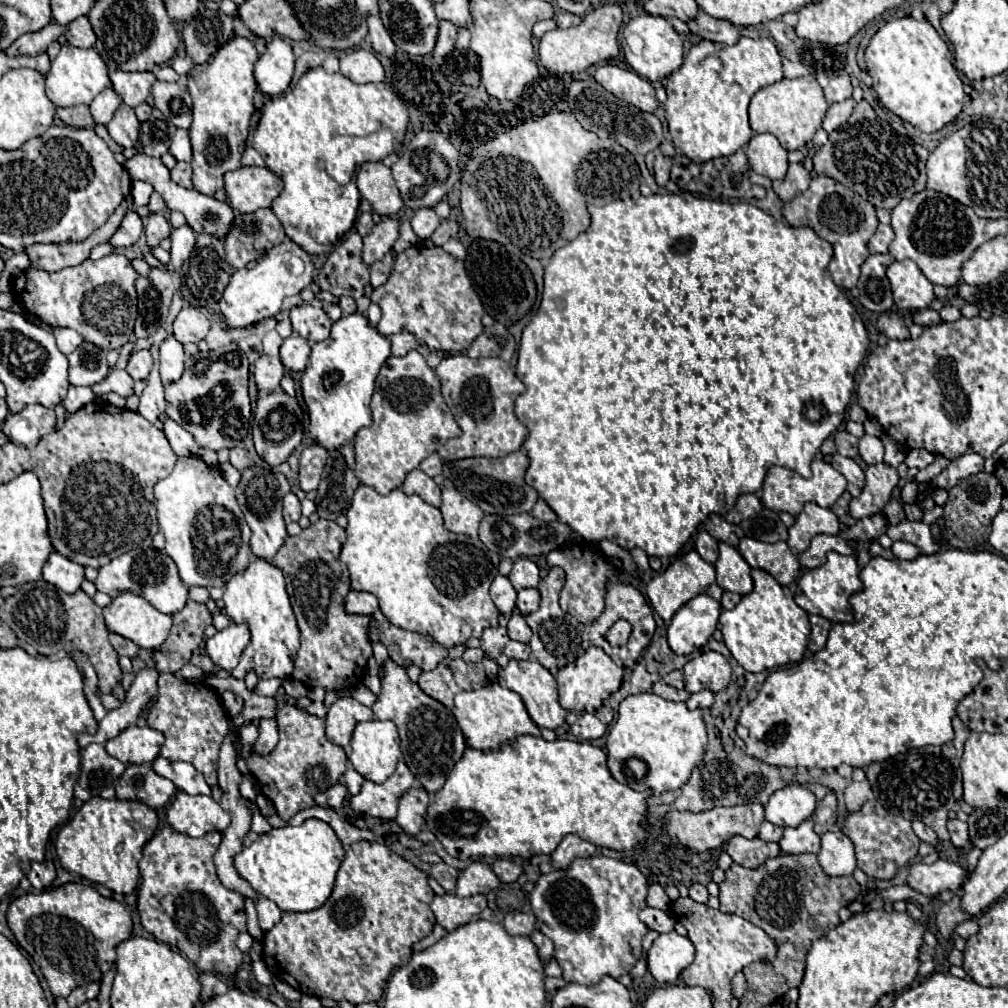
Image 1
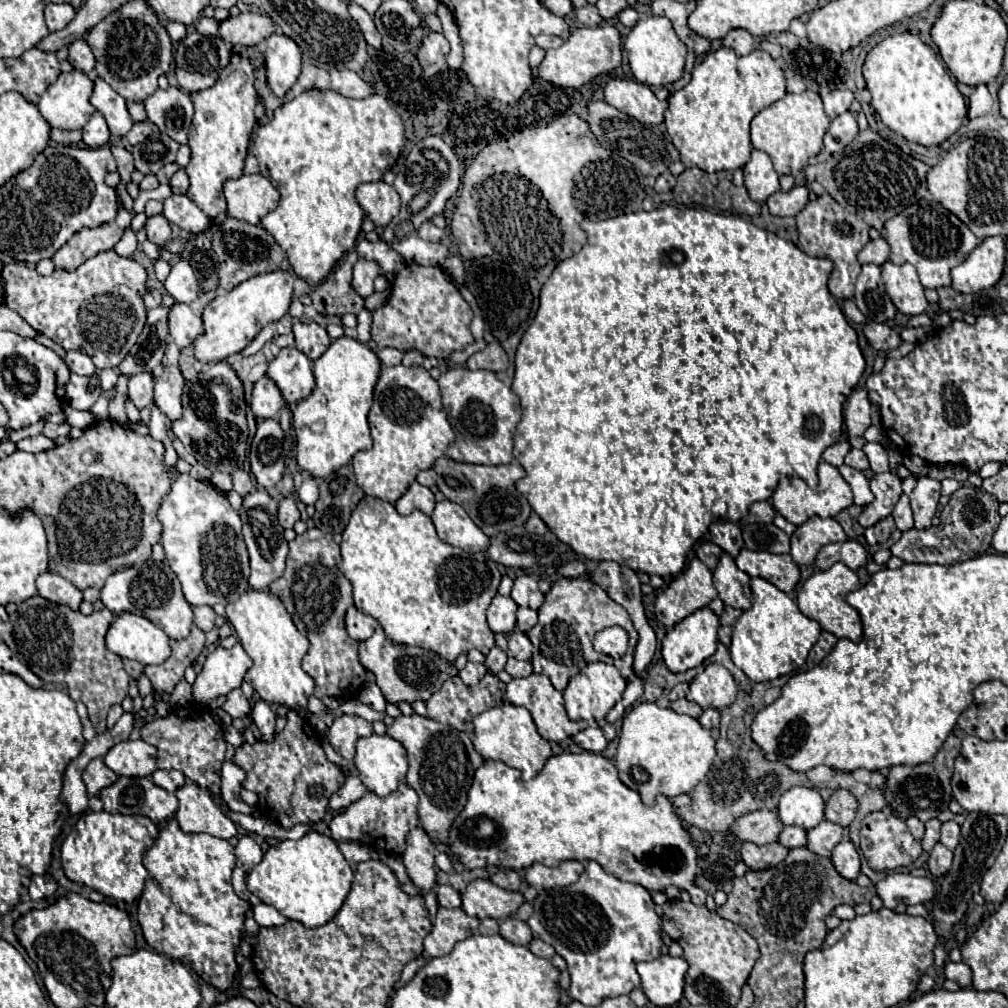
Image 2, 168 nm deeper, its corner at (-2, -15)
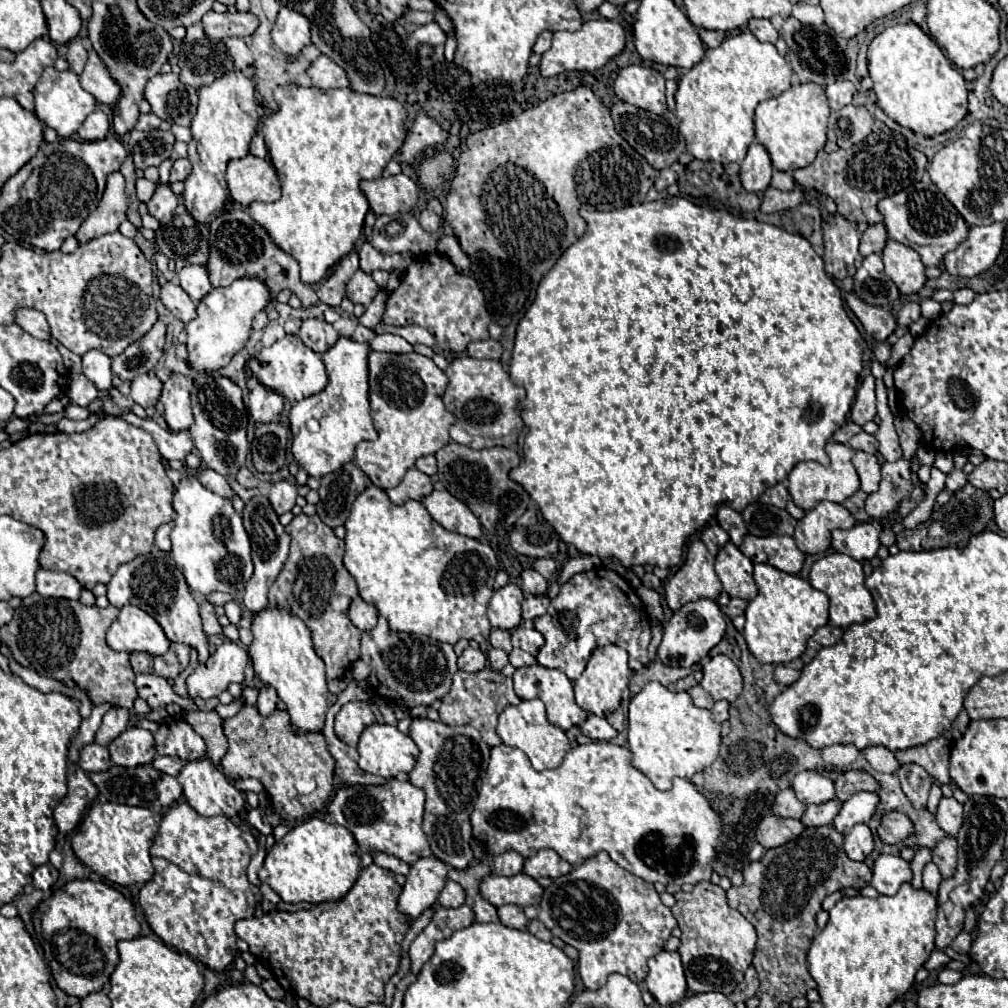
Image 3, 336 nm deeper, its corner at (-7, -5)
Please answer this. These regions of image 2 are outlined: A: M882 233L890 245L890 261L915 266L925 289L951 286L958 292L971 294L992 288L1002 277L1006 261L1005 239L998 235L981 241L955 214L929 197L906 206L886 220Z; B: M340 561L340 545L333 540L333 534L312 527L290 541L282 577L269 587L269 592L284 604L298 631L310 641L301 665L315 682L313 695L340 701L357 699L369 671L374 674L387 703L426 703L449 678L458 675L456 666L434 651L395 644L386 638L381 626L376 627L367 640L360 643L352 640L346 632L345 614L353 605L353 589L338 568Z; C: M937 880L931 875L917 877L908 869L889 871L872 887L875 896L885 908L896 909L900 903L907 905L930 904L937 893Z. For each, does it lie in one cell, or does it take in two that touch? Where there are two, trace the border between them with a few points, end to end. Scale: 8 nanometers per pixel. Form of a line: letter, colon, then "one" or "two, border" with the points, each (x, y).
A: two, border (981, 241), (950, 272), (951, 285)
B: two, border (359, 643), (357, 650), (358, 660), (367, 670)
C: one

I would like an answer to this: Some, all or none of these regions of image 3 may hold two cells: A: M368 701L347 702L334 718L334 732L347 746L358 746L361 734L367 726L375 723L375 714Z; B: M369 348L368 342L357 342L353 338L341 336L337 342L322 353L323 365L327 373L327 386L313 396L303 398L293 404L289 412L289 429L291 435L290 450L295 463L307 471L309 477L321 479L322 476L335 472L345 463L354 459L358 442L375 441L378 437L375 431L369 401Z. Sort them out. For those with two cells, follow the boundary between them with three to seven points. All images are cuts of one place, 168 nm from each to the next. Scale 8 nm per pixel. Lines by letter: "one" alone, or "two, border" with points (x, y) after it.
A: one
B: one

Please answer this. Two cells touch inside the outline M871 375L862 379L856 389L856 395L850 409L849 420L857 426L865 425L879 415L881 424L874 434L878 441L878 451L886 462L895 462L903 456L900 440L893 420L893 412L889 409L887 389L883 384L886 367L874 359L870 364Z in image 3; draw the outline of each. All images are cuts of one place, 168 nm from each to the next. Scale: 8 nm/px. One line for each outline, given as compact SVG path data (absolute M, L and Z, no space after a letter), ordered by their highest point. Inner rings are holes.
M874 359L870 364L871 375L876 379L876 397L877 397L877 411L881 419L879 429L874 434L878 441L878 451L886 462L895 462L900 460L903 456L902 447L899 445L900 440L897 436L897 430L893 420L893 412L889 409L887 400L887 389L883 384L883 376L886 367Z
M873 375L862 379L856 389L856 395L850 409L849 420L857 426L872 421L877 411L876 379Z

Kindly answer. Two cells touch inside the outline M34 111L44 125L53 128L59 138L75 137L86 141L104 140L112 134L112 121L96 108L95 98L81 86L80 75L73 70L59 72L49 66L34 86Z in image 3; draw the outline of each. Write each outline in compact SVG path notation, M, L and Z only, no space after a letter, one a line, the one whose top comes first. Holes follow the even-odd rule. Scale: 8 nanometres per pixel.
M49 66L43 70L41 77L34 86L34 111L36 117L44 125L53 128L59 138L77 136L78 130L88 114L96 110L95 98L81 86L80 75L73 70L59 72Z
M96 109L88 114L83 124L81 124L77 138L86 141L97 141L104 140L110 134L112 134L112 121L105 112Z

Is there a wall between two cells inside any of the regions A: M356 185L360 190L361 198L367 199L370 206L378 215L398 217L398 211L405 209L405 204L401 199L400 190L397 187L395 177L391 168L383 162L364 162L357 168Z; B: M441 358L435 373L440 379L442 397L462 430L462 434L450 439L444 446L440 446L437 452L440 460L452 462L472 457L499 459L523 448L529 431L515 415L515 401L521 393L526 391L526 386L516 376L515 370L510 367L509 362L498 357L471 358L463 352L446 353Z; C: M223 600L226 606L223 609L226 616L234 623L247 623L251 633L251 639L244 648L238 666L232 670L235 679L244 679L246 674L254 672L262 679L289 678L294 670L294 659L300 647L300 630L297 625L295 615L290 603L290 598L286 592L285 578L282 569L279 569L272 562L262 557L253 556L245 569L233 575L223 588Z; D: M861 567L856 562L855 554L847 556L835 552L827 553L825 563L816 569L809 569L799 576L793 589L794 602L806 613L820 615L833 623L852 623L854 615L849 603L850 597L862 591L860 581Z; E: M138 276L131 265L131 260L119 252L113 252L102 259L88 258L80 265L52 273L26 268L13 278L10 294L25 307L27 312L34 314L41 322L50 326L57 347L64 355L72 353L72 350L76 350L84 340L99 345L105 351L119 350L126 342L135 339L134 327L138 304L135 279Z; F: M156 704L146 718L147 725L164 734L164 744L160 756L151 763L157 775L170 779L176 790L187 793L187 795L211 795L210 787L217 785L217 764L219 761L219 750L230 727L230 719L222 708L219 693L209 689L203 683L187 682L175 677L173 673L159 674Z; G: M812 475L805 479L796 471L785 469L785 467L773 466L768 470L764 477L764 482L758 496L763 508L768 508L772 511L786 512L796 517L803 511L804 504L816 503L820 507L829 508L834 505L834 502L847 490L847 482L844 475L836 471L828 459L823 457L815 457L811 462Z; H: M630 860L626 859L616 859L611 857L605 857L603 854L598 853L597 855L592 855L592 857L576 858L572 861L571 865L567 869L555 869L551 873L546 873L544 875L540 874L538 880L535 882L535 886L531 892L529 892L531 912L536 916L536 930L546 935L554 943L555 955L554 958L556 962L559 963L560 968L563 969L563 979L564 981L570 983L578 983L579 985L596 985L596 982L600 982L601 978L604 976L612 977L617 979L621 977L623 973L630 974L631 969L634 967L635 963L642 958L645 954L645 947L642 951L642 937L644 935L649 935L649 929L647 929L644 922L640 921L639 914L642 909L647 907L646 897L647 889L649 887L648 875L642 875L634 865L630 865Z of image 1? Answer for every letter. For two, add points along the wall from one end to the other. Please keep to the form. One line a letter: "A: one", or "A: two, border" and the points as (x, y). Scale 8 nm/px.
A: one
B: one
C: one
D: one
E: two, border (51, 328), (53, 326), (73, 328), (84, 339)
F: two, border (160, 756), (164, 756), (172, 761), (182, 760), (187, 762), (210, 786)
G: one
H: one

